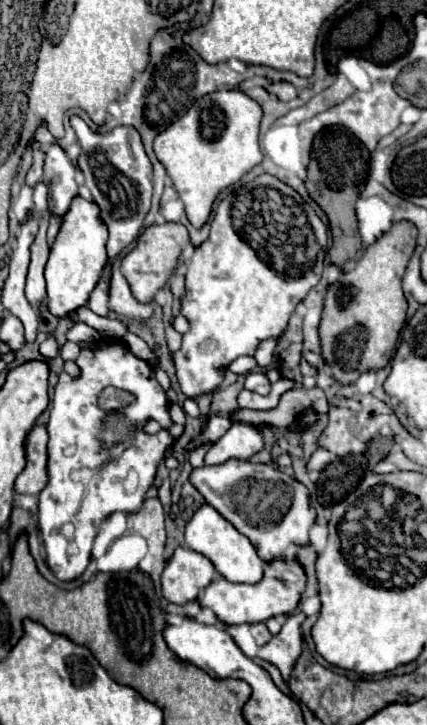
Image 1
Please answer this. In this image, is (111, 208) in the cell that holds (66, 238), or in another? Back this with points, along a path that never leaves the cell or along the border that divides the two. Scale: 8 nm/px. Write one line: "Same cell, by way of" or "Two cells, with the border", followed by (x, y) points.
Two cells, with the border (92, 200), (100, 207), (101, 219), (104, 220), (108, 227), (109, 236), (106, 248), (110, 263)

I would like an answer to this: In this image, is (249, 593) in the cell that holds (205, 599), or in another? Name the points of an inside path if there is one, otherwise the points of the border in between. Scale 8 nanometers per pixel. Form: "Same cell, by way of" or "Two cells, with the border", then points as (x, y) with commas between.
Same cell, by way of (228, 587), (248, 591)

